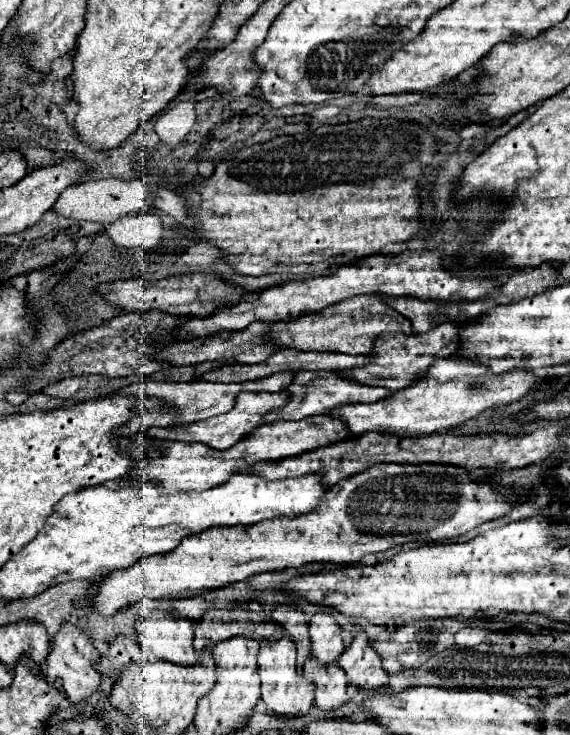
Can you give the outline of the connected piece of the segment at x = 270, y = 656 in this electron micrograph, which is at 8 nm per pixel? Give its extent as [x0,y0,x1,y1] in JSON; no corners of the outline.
[258,634,314,716]

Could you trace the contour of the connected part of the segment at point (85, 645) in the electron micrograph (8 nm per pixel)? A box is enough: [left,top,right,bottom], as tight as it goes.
[42,624,102,704]

